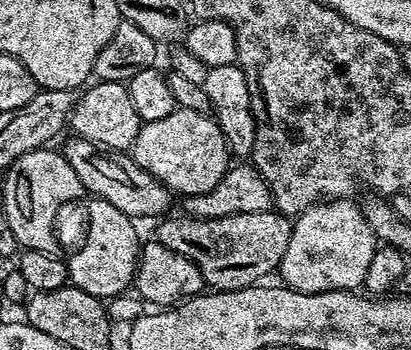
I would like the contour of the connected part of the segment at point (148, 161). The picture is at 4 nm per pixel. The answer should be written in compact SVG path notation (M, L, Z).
M180 108L173 110L171 116L163 116L163 120L144 123L139 136L135 136L131 157L139 168L151 172L151 176L155 176L174 195L180 196L211 192L231 165L225 137L216 121L209 114Z

